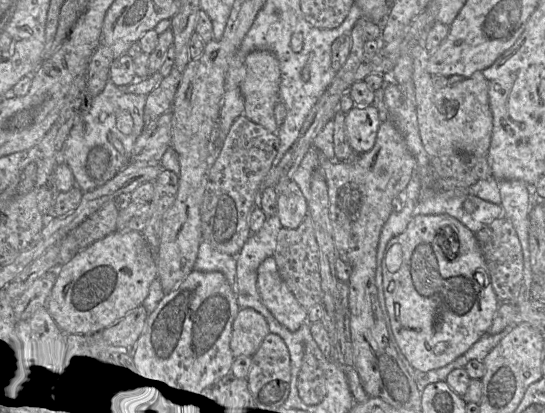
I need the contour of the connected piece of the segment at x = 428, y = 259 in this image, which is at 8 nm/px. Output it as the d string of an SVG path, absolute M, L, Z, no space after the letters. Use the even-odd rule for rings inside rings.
M416 215L409 222L407 228L400 235L393 237L387 246L383 265L383 288L386 310L389 317L390 328L394 336L395 342L400 350L401 355L406 359L412 368L420 372L429 372L440 369L463 355L474 343L476 343L484 335L488 334L488 330L492 325L493 318L499 308L500 302L491 286L490 278L486 268L486 264L480 250L475 233L470 231L456 218L449 215ZM444 228L449 228L455 235L458 242L458 253L451 256L450 244L443 239Z

